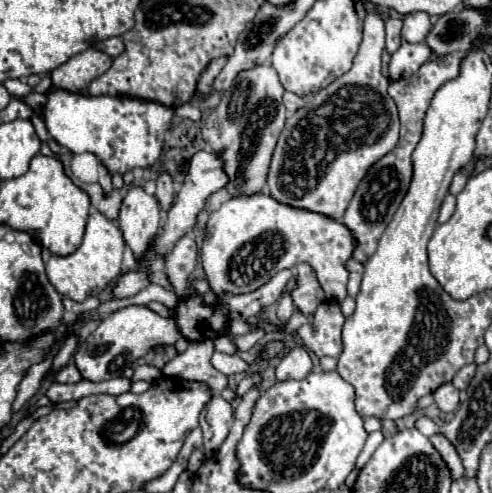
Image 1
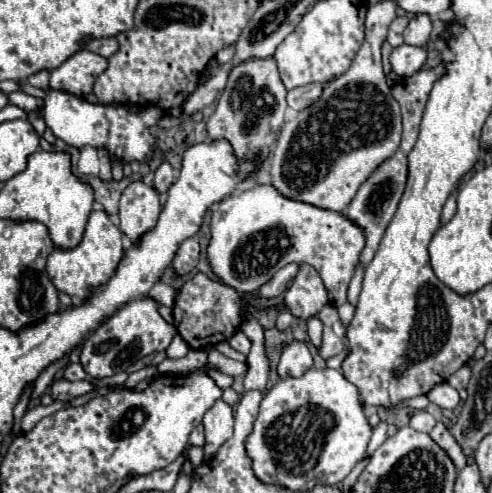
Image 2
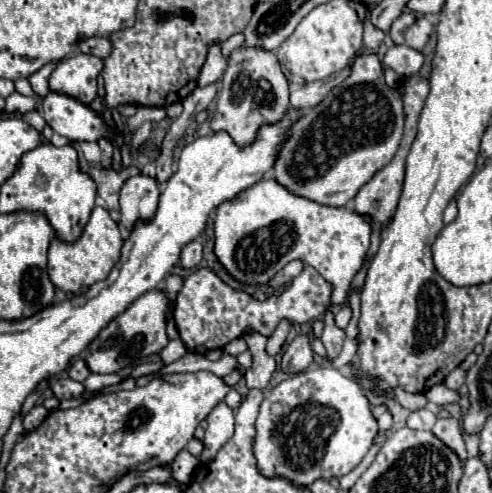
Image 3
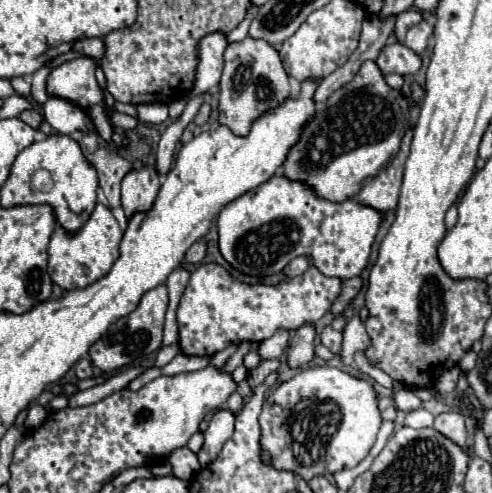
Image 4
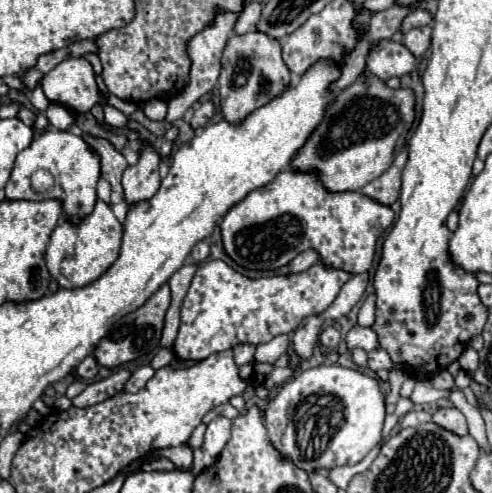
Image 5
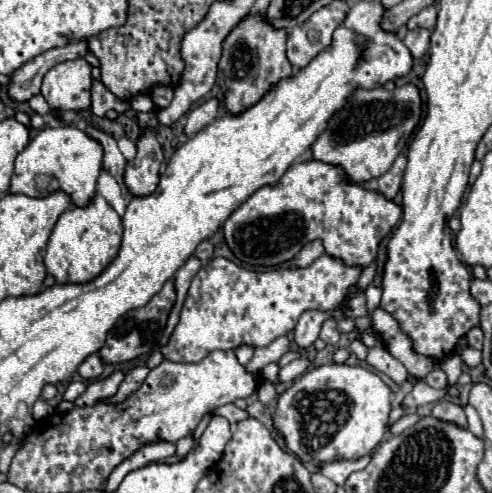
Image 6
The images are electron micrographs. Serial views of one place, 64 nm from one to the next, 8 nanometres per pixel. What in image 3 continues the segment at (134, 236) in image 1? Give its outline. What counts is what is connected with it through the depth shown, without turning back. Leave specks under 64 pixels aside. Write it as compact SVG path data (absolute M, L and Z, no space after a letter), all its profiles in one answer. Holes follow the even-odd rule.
M132 176L124 182L120 192L120 212L122 224L132 230L136 220L150 220L158 208L160 186L152 176Z

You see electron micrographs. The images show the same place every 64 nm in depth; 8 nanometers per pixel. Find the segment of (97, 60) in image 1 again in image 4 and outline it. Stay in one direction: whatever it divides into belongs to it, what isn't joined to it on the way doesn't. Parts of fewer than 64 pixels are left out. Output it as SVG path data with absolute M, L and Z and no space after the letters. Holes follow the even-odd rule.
M78 56L74 60L62 62L48 74L46 82L48 96L68 100L82 110L88 110L94 104L106 108L104 94L96 82L94 70L96 70L96 60L88 56Z

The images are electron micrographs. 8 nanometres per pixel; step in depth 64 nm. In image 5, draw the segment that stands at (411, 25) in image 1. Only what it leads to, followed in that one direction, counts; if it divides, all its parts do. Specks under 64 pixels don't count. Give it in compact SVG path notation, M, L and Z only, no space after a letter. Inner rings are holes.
M420 26L420 28L412 28L406 36L404 36L404 46L416 56L420 58L428 46L430 46L430 36L432 36L432 28L430 26Z

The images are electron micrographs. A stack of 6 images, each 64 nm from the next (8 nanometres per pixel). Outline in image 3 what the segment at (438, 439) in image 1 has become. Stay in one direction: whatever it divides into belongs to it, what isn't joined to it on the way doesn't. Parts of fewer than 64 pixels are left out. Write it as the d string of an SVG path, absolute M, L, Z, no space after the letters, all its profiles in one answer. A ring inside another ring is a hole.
M446 416L446 418L438 418L432 432L444 440L444 444L448 444L458 456L460 460L466 460L466 448L464 448L464 438L462 438L462 426L460 420Z

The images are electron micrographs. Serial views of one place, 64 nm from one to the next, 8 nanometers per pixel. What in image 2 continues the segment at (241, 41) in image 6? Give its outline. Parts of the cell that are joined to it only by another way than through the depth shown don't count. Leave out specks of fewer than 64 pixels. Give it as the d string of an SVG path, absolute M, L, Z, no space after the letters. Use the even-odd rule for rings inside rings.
M252 56L230 70L226 88L222 90L216 112L206 122L206 128L212 140L226 138L232 144L236 156L248 160L250 158L266 160L270 144L274 142L278 128L284 124L284 112L286 112L286 88L280 80L276 60Z

